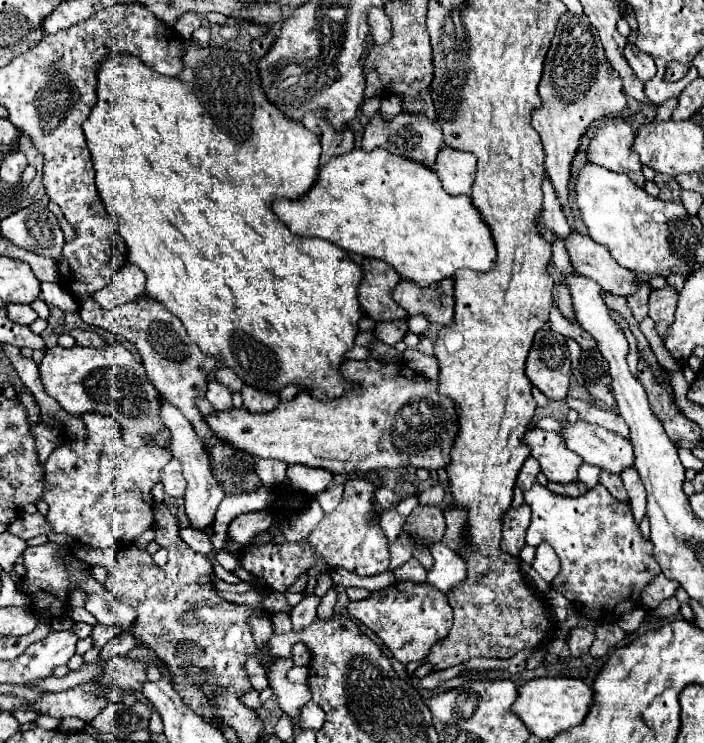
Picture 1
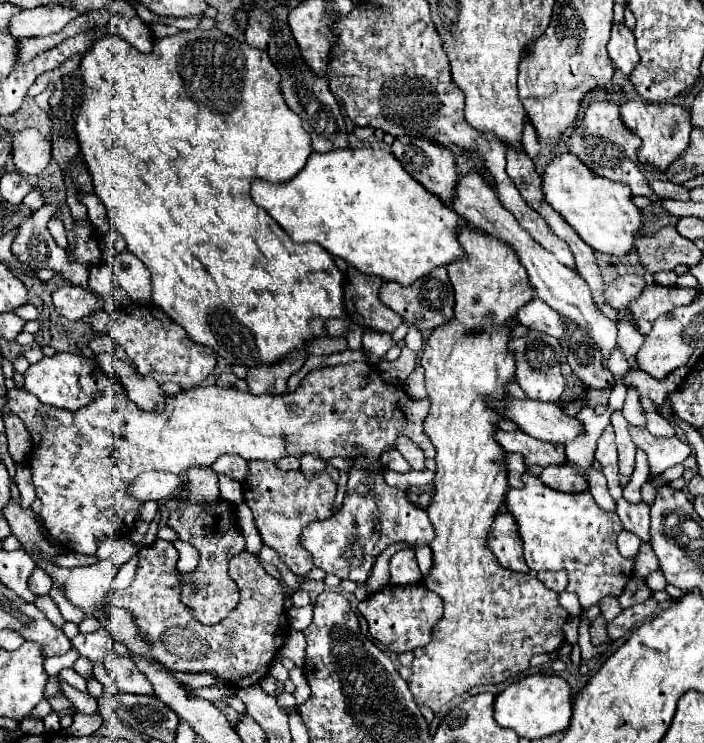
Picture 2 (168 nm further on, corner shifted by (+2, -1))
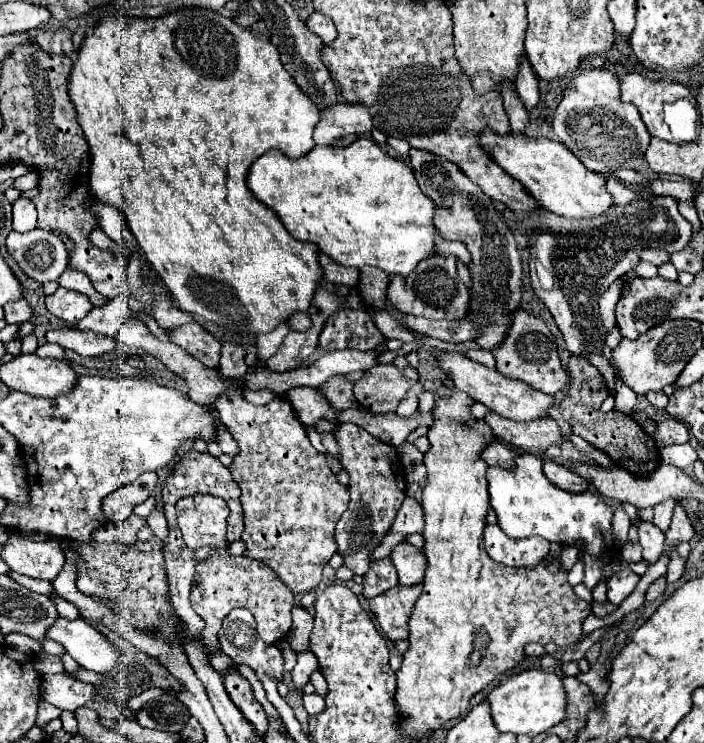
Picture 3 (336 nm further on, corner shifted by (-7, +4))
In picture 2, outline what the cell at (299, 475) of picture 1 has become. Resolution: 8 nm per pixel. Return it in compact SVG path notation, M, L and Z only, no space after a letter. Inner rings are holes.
M304 455L300 459L300 467L302 467L302 473L304 477L310 477L310 475L318 475L318 473L324 473L326 469L326 463L322 459L316 459L316 457L308 457Z

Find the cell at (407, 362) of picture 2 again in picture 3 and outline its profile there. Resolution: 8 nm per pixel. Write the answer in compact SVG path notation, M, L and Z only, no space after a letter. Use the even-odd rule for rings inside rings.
M377 364L367 370L353 386L359 404L369 408L369 412L395 412L407 390L419 380L417 370L411 366L399 370L395 364Z

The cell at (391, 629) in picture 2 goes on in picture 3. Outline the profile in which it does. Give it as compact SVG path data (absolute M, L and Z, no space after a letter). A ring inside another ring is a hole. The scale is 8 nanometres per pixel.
M397 584L395 588L369 600L369 608L389 640L405 640L409 636L407 620L421 590L423 584L413 586Z

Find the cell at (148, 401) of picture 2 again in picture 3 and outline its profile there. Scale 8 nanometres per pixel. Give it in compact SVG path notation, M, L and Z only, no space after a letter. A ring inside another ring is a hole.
M57 328L45 334L47 342L57 342L65 350L73 350L79 356L99 356L105 352L115 352L115 338L99 336L95 332L79 328Z

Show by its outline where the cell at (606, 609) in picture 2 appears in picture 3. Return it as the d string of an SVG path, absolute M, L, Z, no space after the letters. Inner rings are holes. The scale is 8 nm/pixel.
M621 570L621 572L613 574L607 580L607 600L613 602L615 606L619 606L631 594L631 590L637 586L637 582L639 582L639 576L629 570Z

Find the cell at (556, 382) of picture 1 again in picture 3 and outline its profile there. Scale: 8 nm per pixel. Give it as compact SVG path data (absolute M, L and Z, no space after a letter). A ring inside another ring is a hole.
M517 310L513 318L513 326L501 344L501 348L495 350L495 362L497 372L501 372L507 378L523 380L525 384L531 384L531 388L543 392L543 394L557 394L567 386L567 372L561 366L561 360L557 356L557 344L549 328L541 318L535 318L527 314L525 310Z

